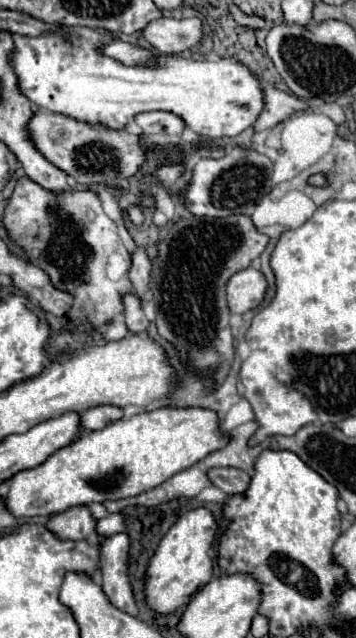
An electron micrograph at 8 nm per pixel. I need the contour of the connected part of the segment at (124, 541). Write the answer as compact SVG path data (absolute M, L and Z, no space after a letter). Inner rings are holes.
M115 533L111 537L105 537L103 543L99 545L101 549L101 557L99 557L99 565L101 565L101 585L109 597L109 601L113 601L113 605L117 605L117 609L129 613L129 615L137 615L137 605L133 599L133 591L131 591L131 583L129 583L129 535L127 533Z

